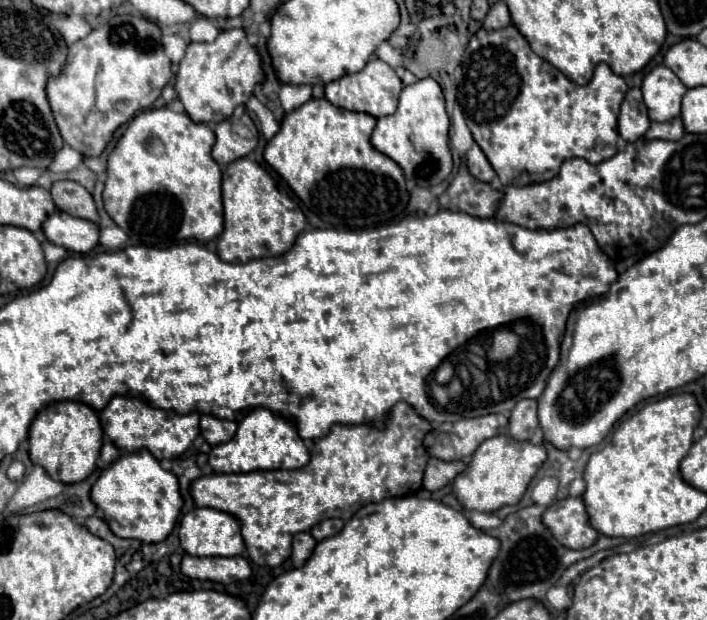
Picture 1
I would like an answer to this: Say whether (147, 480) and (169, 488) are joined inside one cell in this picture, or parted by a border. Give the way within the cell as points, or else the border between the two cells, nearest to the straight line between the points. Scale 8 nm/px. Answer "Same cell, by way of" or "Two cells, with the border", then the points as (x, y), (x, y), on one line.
Same cell, by way of (151, 471), (171, 488)

